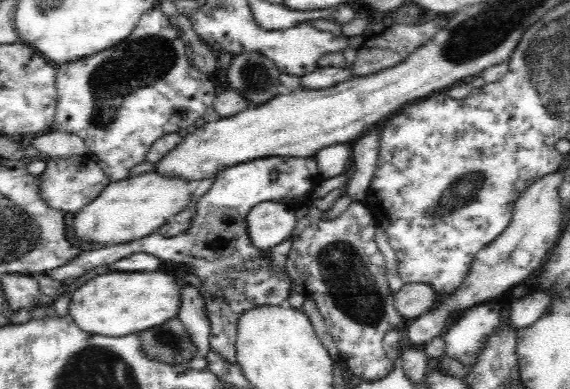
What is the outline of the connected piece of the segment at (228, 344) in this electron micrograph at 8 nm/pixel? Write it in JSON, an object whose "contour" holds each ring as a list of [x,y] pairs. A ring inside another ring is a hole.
{"contour":[[[314,155],[312,157],[263,157],[230,166],[215,175],[215,181],[210,189],[196,203],[196,215],[193,216],[189,228],[185,232],[180,232],[174,237],[164,237],[162,234],[154,232],[138,239],[138,241],[126,243],[126,245],[102,246],[101,249],[81,252],[67,265],[58,267],[57,269],[50,269],[50,272],[43,272],[42,277],[58,281],[64,285],[83,276],[92,269],[104,267],[104,265],[112,266],[116,261],[125,259],[134,253],[146,253],[158,257],[163,263],[190,265],[190,268],[194,268],[194,275],[202,281],[202,287],[199,288],[199,291],[205,299],[206,314],[211,324],[209,344],[226,361],[237,363],[234,345],[237,324],[241,314],[248,309],[262,305],[280,306],[286,304],[286,297],[288,297],[288,293],[292,288],[291,280],[287,276],[273,271],[273,267],[270,265],[270,253],[259,251],[250,244],[248,230],[246,230],[246,213],[254,205],[267,201],[282,202],[283,204],[287,203],[293,206],[300,205],[302,201],[306,201],[306,199],[309,201],[311,199],[313,191],[321,181],[323,181],[323,178],[317,170],[317,160],[314,158]],[[273,172],[277,174],[275,180],[272,180]]]}

